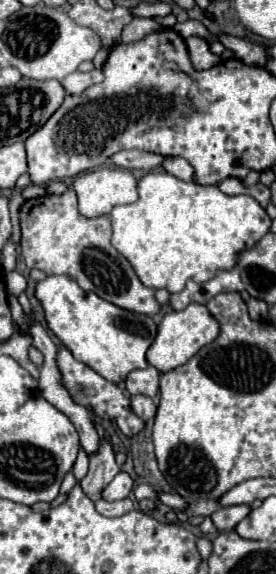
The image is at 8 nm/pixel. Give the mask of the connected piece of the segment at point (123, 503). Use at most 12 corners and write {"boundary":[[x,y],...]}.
{"boundary":[[130,498],[96,502],[102,516],[124,516],[134,508]]}

